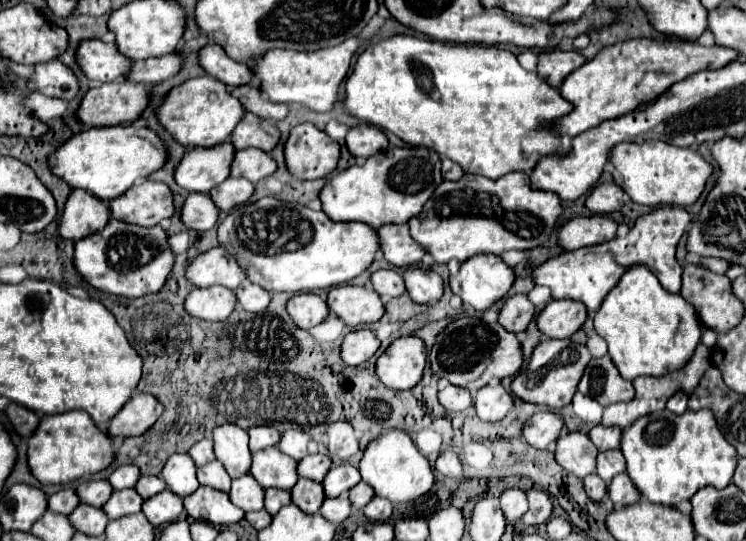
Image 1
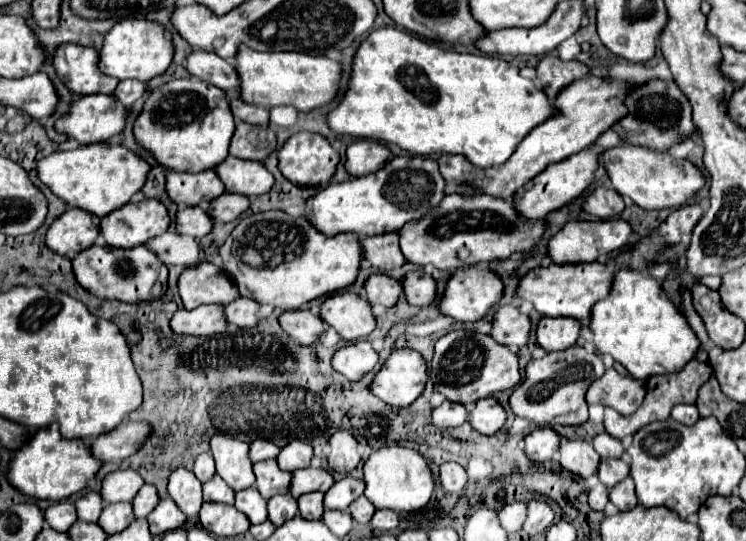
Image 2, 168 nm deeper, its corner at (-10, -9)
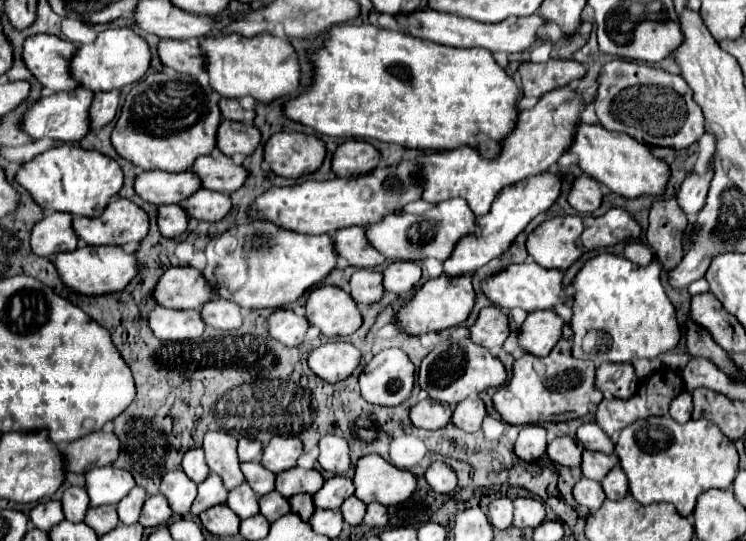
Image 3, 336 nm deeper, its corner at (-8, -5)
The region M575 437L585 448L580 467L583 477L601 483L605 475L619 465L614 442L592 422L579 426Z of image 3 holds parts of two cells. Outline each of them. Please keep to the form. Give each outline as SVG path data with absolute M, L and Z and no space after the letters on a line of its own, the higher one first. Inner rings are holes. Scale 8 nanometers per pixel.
M589 422L579 426L575 437L586 450L600 451L603 454L615 453L614 442L595 423Z
M586 450L582 454L581 472L583 477L602 482L614 466L619 465L617 454L603 454L600 451Z

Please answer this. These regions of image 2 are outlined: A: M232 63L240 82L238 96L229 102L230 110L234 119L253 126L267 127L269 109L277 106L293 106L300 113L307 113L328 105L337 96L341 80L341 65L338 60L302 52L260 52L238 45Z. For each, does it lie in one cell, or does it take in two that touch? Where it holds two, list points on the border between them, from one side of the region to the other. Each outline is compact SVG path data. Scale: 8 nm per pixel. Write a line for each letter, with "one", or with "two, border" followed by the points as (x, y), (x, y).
A: two, border (238, 97), (246, 102), (255, 105), (259, 104), (268, 109)

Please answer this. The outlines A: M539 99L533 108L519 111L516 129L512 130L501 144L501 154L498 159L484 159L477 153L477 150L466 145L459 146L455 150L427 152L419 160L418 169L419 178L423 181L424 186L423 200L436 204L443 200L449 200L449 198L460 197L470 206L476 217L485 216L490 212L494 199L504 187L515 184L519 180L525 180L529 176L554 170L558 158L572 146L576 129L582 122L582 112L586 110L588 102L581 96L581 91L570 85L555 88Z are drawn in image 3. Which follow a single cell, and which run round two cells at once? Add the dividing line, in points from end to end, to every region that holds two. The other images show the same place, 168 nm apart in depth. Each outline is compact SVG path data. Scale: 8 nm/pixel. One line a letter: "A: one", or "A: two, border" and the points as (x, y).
A: one

